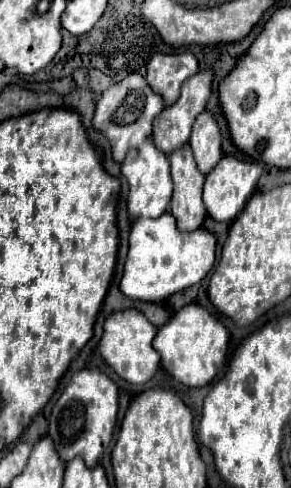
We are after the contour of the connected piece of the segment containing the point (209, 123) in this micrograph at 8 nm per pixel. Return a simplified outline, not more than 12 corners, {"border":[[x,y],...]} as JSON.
{"border":[[205,109],[189,143],[201,173],[223,157],[221,129]]}

